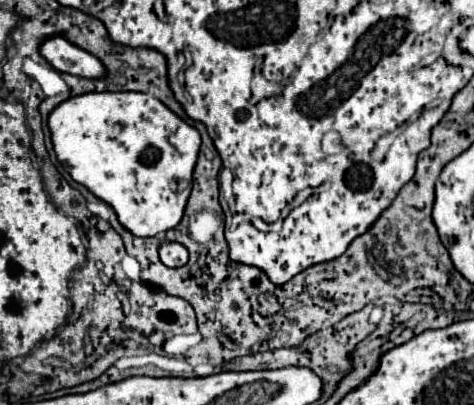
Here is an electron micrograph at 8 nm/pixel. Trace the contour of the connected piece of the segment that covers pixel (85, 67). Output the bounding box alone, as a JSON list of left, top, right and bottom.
[40,36,104,78]

